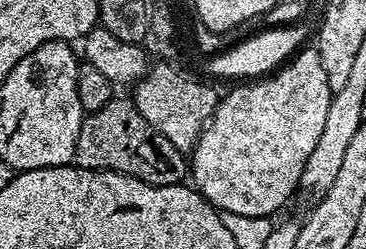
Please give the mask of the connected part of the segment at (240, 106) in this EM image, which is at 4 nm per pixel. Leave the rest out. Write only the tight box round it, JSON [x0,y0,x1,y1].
[190,45,332,217]

